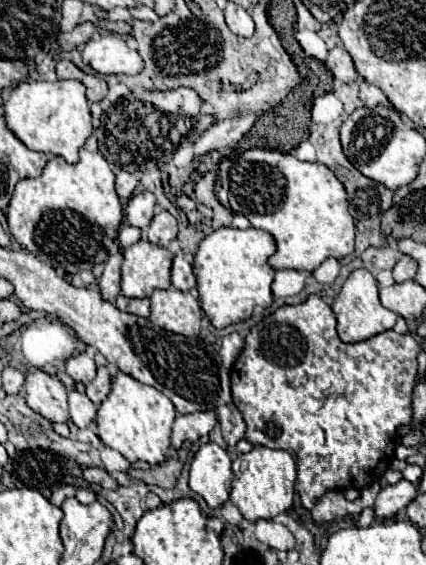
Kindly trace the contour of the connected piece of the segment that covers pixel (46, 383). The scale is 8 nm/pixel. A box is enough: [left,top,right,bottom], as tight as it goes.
[24,370,68,422]

